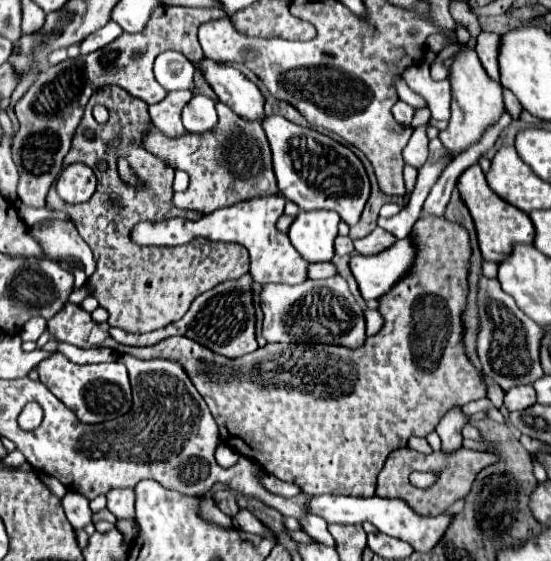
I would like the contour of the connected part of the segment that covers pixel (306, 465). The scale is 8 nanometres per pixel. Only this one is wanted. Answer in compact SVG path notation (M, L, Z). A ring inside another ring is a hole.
M426 212L418 218L414 228L416 234L420 234L420 250L424 250L424 254L420 254L414 274L408 274L404 282L398 282L390 294L380 298L384 328L376 336L366 338L366 344L360 350L294 342L266 344L252 354L226 358L186 336L172 336L146 348L122 346L108 336L104 346L140 360L164 358L178 362L208 404L220 428L220 440L224 434L224 444L242 456L260 462L260 466L278 480L296 484L302 492L312 496L374 496L376 476L392 450L402 448L414 434L430 434L448 408L464 406L472 400L486 398L488 394L486 376L476 370L464 348L462 314L468 300L468 270L472 256L468 230L446 218L428 216ZM344 382L352 384L350 392L334 398L334 386L344 386Z

